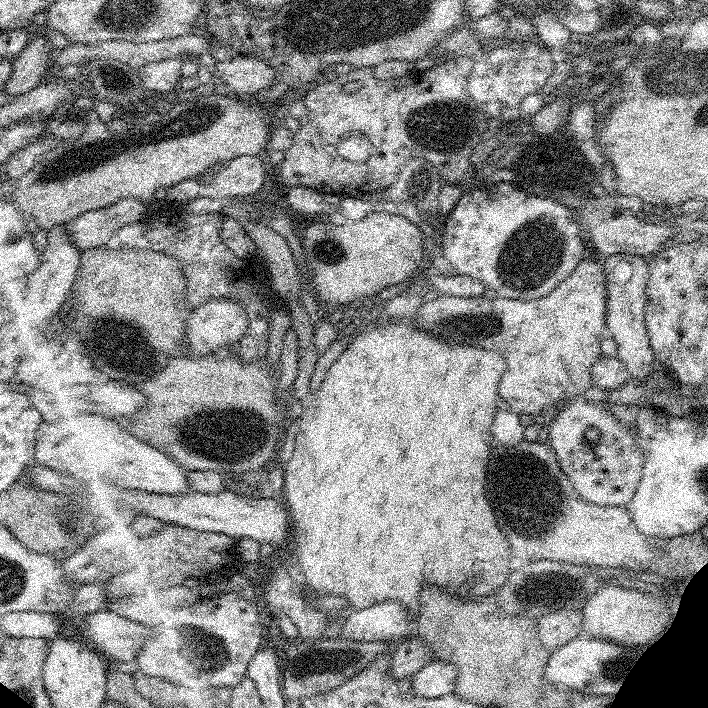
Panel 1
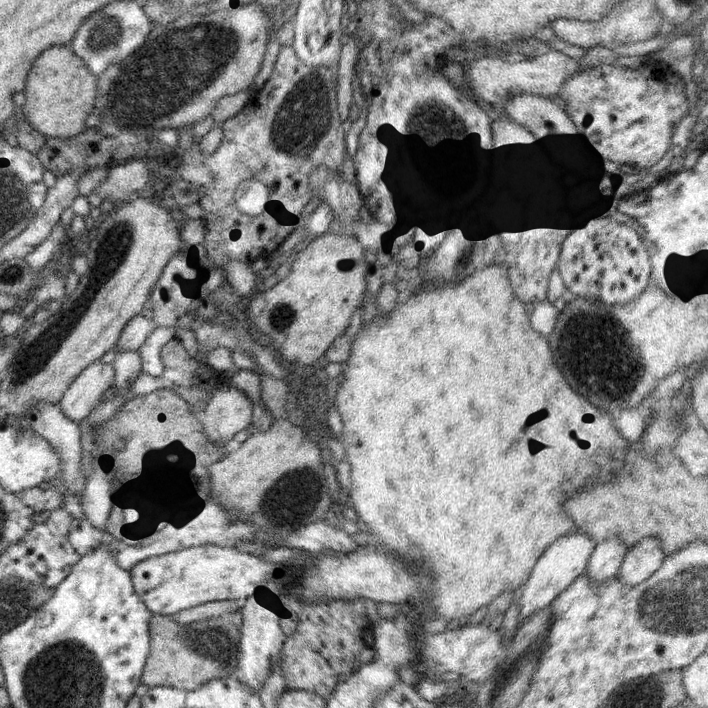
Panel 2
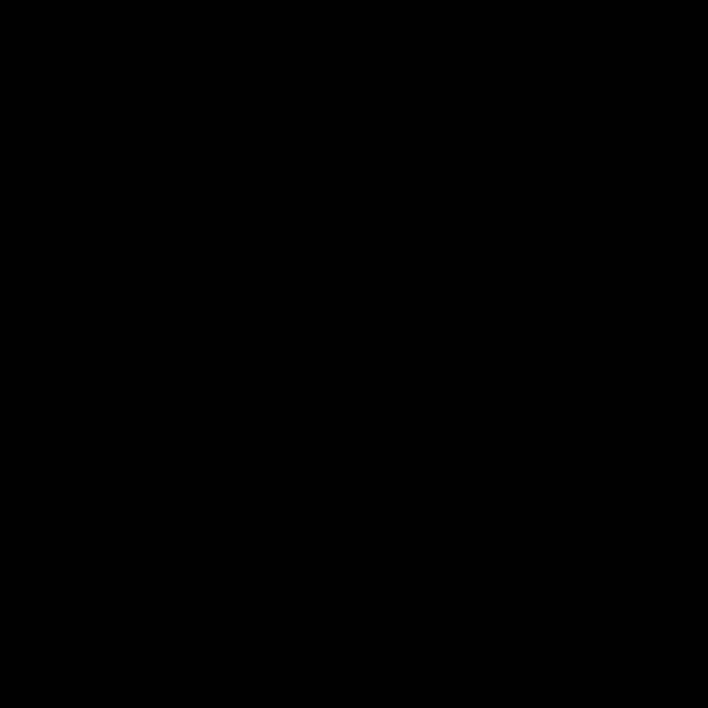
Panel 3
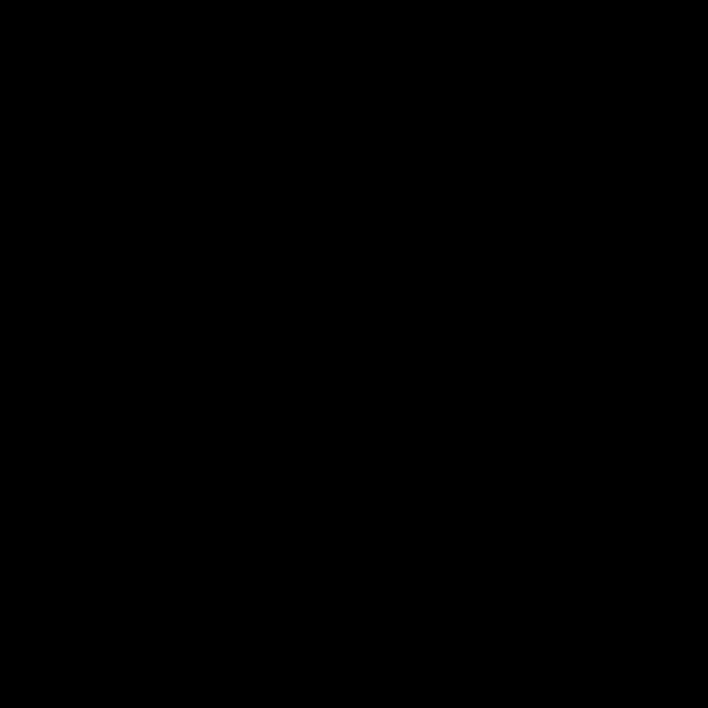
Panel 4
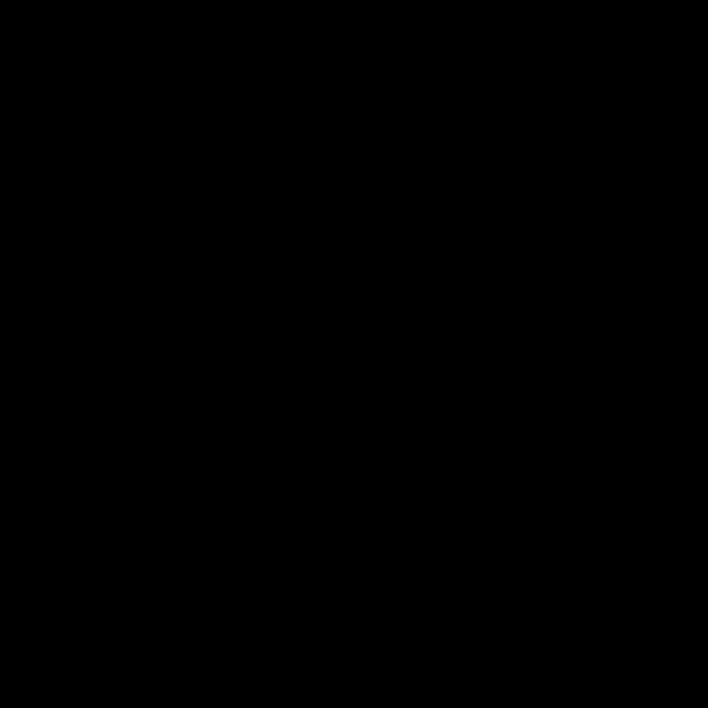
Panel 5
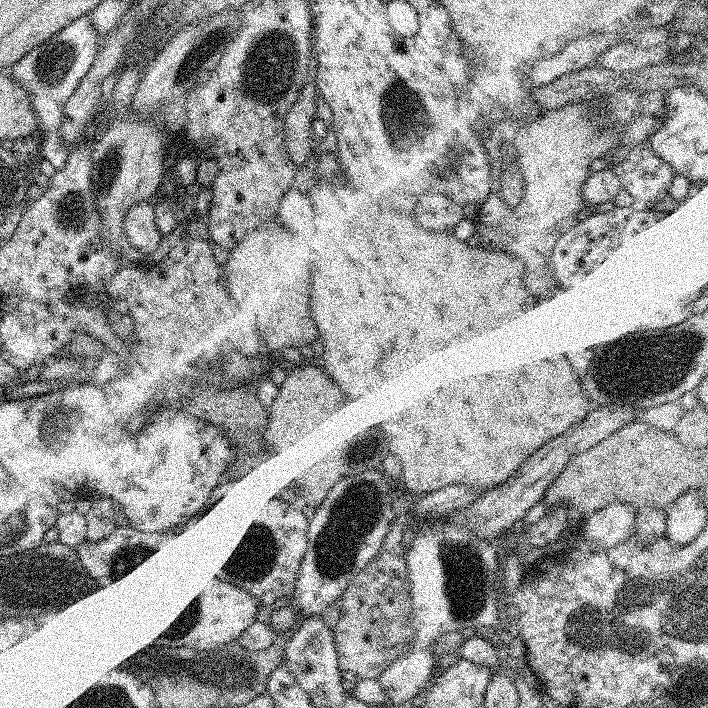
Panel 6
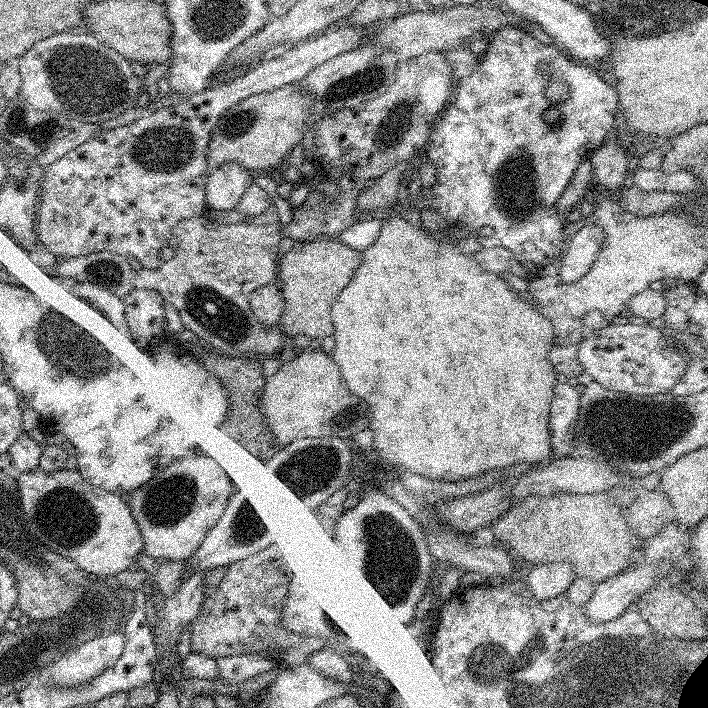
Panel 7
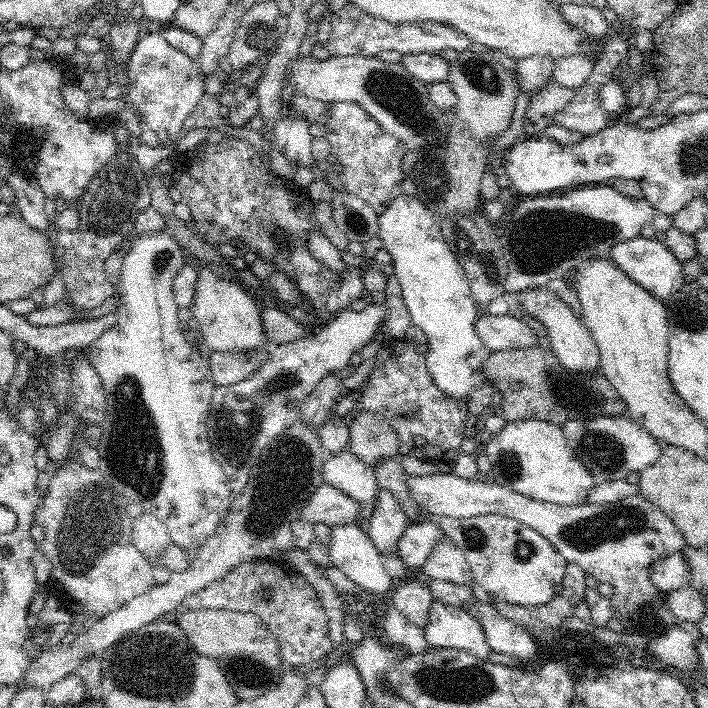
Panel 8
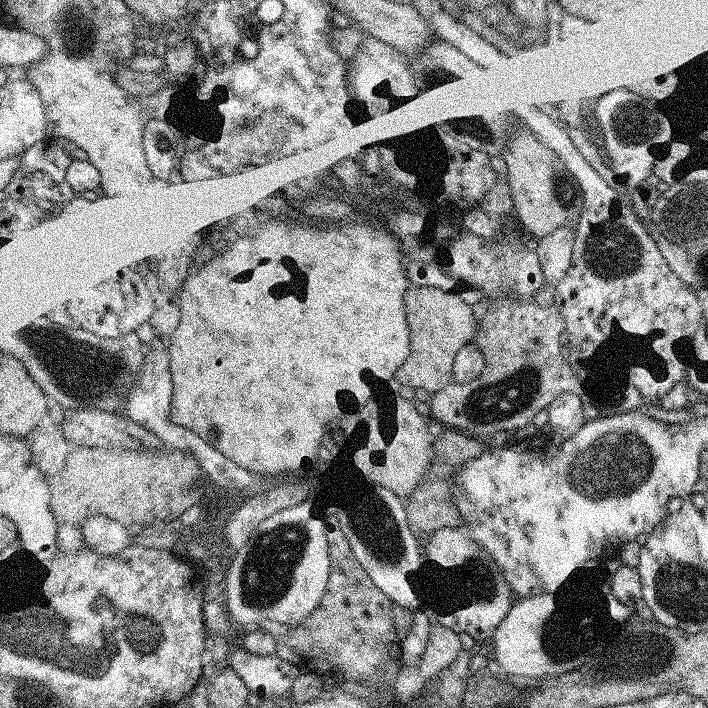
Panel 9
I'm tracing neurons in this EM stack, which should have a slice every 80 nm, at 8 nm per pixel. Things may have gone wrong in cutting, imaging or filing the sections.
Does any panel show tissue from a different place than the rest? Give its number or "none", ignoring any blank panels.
8

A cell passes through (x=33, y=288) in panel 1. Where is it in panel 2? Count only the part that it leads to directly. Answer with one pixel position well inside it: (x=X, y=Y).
(x=63, y=434)

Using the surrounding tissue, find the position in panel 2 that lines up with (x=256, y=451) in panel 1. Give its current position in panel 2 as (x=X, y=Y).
(x=313, y=502)

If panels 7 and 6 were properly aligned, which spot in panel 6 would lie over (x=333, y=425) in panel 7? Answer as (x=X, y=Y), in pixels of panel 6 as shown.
(x=364, y=456)

